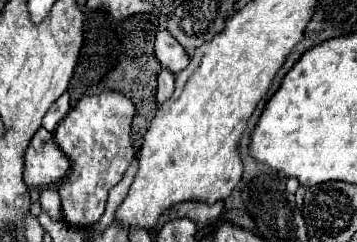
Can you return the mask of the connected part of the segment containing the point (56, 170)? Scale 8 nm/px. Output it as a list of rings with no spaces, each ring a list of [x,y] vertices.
[[[39,128],[25,152],[23,180],[29,188],[57,186],[69,174],[69,160],[55,144],[53,132]]]

